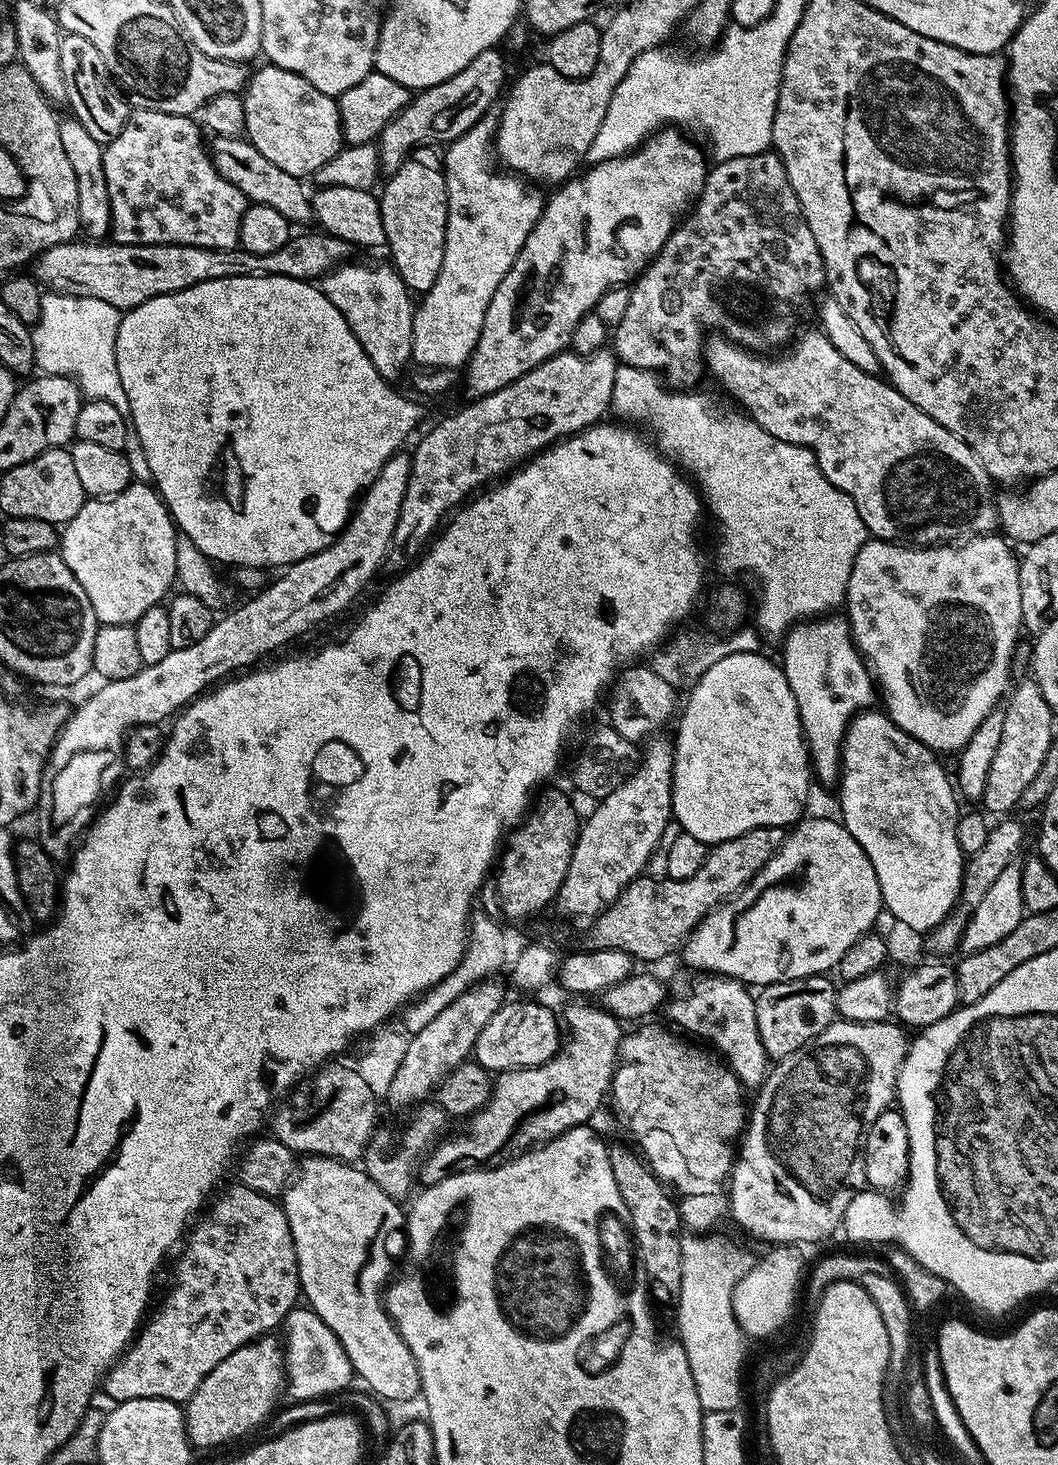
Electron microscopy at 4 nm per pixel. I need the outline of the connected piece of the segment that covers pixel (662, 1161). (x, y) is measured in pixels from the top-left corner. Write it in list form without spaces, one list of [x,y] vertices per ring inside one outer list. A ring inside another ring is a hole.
[[[644,1026],[633,1027],[636,1028],[633,1032],[625,1031],[621,1035],[616,1072],[612,1075],[610,1104],[612,1100],[621,1122],[636,1135],[639,1151],[659,1180],[684,1196],[715,1192],[721,1187],[719,1184],[723,1180],[725,1183],[732,1175],[738,1141],[746,1128],[746,1089],[715,1051],[667,1027],[640,1027]]]

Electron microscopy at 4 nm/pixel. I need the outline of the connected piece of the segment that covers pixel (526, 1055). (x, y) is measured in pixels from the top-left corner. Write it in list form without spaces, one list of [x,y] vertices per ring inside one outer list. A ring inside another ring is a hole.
[[[532,1000],[505,1002],[486,1022],[474,1053],[475,1063],[480,1064],[489,1074],[509,1072],[515,1068],[537,1068],[552,1060],[562,1047],[562,1024],[544,1004]]]

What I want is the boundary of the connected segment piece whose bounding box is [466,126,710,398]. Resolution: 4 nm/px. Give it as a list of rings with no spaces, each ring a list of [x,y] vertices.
[[[665,126],[659,132],[653,132],[635,152],[630,152],[626,156],[619,156],[613,160],[607,160],[601,164],[591,165],[587,169],[589,172],[581,171],[579,174],[573,175],[553,191],[557,192],[552,197],[550,195],[547,197],[540,221],[536,223],[534,230],[526,238],[526,242],[518,254],[514,266],[510,266],[510,270],[502,278],[498,290],[494,290],[494,298],[490,298],[490,306],[486,310],[486,322],[482,322],[482,334],[478,338],[478,342],[472,351],[472,357],[469,358],[466,365],[468,388],[473,392],[471,394],[473,397],[479,398],[490,394],[494,390],[502,390],[502,386],[522,378],[522,374],[534,370],[534,366],[538,366],[542,362],[546,362],[551,356],[556,356],[565,351],[571,345],[574,326],[578,326],[578,322],[587,312],[595,309],[599,299],[611,288],[616,288],[620,285],[631,285],[639,277],[640,273],[656,259],[656,256],[662,250],[662,246],[672,237],[673,228],[677,227],[681,218],[688,215],[690,209],[700,199],[704,189],[704,183],[710,171],[710,164],[706,159],[705,149],[703,152],[695,143],[699,144],[695,139],[685,135],[683,131],[677,130],[672,126]]]

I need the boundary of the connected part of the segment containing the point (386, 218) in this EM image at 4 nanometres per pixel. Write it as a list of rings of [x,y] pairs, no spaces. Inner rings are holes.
[[[417,146],[404,157],[400,169],[383,181],[384,193],[378,199],[382,210],[382,226],[384,227],[384,244],[392,257],[390,263],[396,269],[402,282],[413,294],[423,294],[434,286],[438,278],[438,270],[442,270],[444,243],[446,242],[446,222],[448,221],[448,195],[446,194],[446,178],[444,177],[444,161],[441,153],[432,146]]]

